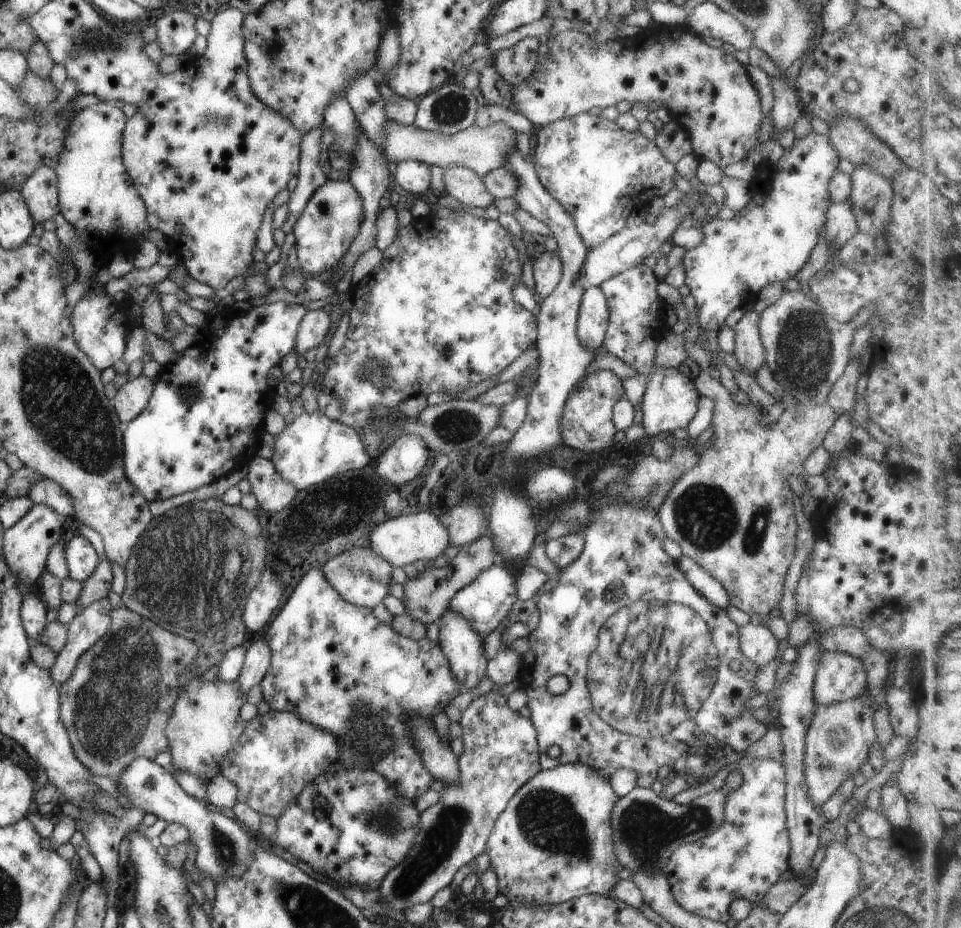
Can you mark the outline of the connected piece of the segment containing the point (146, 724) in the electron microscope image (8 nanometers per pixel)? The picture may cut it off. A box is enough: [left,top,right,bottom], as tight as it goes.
[59,604,198,788]

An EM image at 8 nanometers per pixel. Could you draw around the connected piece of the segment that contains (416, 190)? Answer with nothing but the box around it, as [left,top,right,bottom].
[393,160,430,198]

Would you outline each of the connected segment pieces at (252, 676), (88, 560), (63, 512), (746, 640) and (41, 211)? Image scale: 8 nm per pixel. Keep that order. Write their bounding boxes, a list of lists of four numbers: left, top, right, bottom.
[[236,638,272,695],[65,535,101,582],[29,479,75,521],[739,623,778,667],[20,166,59,223]]

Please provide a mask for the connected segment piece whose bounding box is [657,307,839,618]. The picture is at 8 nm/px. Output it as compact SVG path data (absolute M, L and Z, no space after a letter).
M697 307L689 312L688 324L688 329L682 334L684 350L701 368L693 380L694 386L697 386L700 396L707 396L715 402L710 425L714 427L714 433L711 436L711 446L702 450L696 466L675 480L657 513L665 536L678 542L684 555L696 561L724 585L732 605L749 615L758 614L768 618L770 611L778 606L782 598L784 579L796 548L798 524L794 515L794 494L789 478L792 475L805 474L803 462L815 448L822 445L824 436L839 415L827 401L815 405L788 401L777 422L771 426L762 425L760 419L766 409L752 401L746 406L739 405L728 389L710 375L712 360L706 350L697 345L697 339L701 335Z

